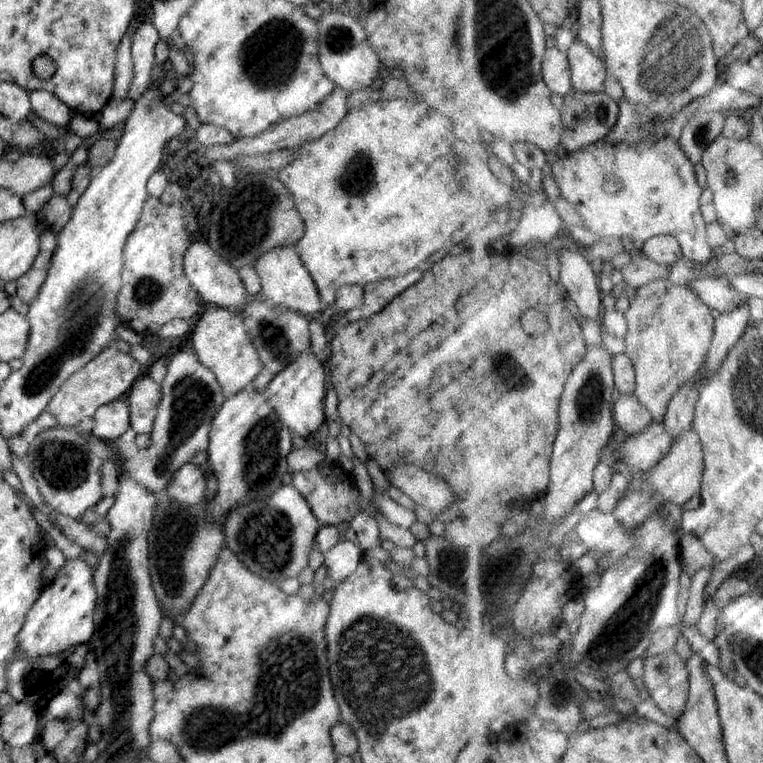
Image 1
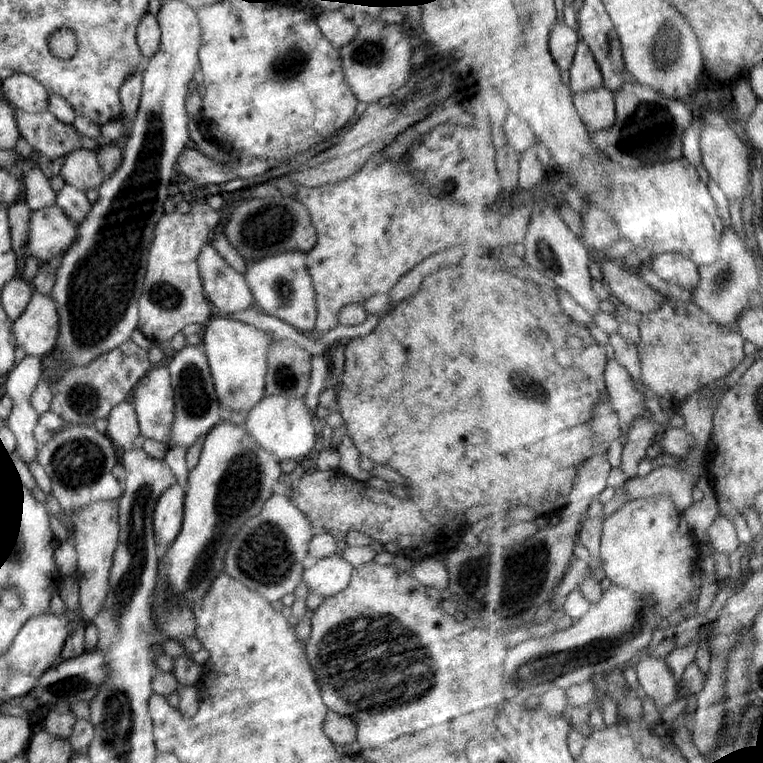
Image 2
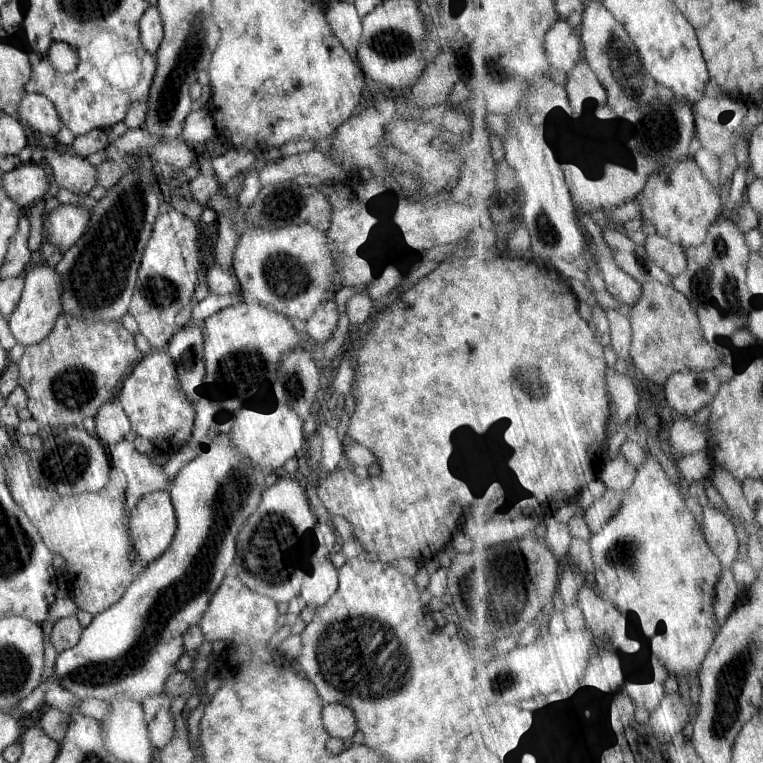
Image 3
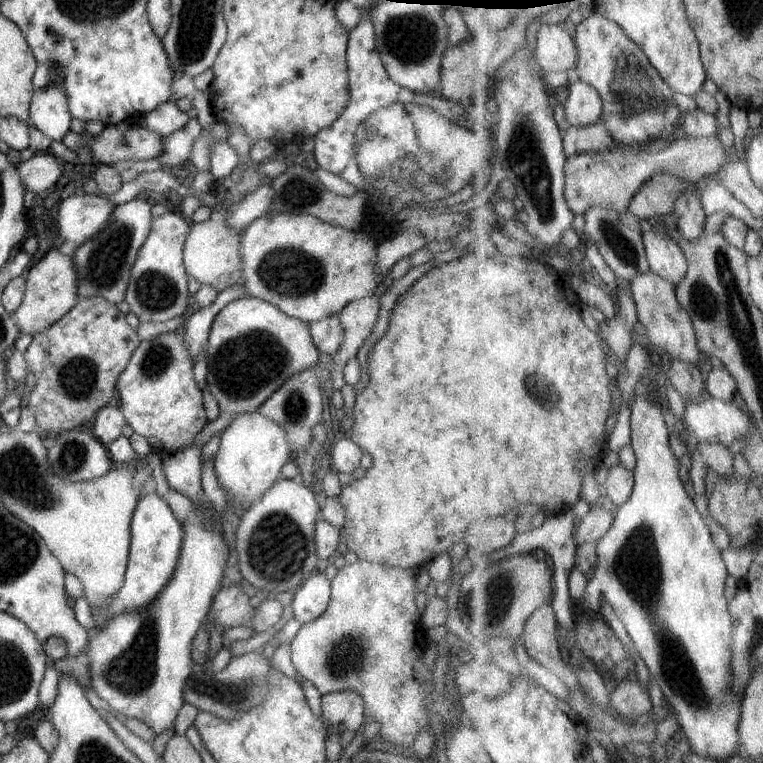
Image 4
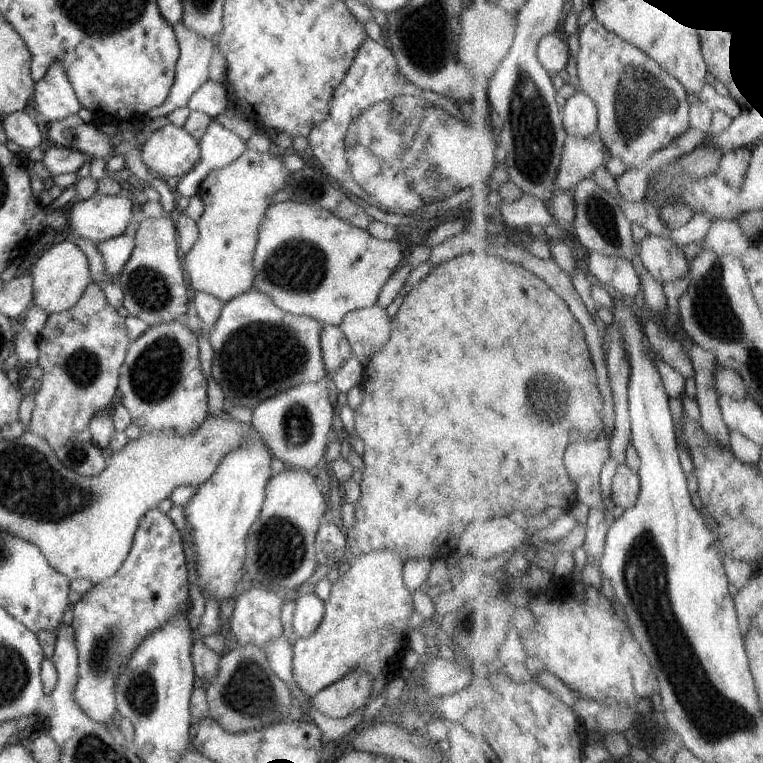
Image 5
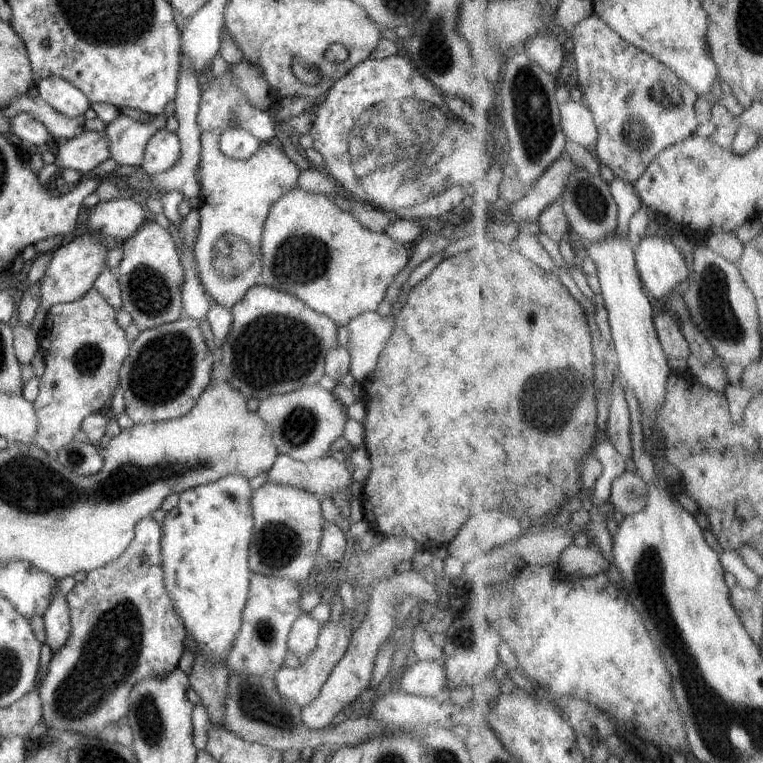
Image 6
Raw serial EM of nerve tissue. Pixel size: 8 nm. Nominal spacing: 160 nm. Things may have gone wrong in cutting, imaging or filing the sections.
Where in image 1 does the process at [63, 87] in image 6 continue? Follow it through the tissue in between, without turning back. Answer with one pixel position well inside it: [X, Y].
[9, 100]

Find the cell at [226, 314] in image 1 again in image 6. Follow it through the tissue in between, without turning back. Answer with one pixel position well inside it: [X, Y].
[276, 344]

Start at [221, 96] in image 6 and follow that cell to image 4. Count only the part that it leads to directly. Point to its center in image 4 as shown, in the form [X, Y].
[177, 147]

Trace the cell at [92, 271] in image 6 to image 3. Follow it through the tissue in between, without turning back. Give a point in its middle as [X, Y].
[40, 303]

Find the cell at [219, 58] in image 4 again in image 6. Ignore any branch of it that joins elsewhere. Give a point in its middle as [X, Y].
[273, 27]

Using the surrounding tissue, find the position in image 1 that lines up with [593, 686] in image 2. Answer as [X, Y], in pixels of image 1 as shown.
[591, 690]

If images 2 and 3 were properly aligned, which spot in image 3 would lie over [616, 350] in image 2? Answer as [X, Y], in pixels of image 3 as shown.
[607, 337]

